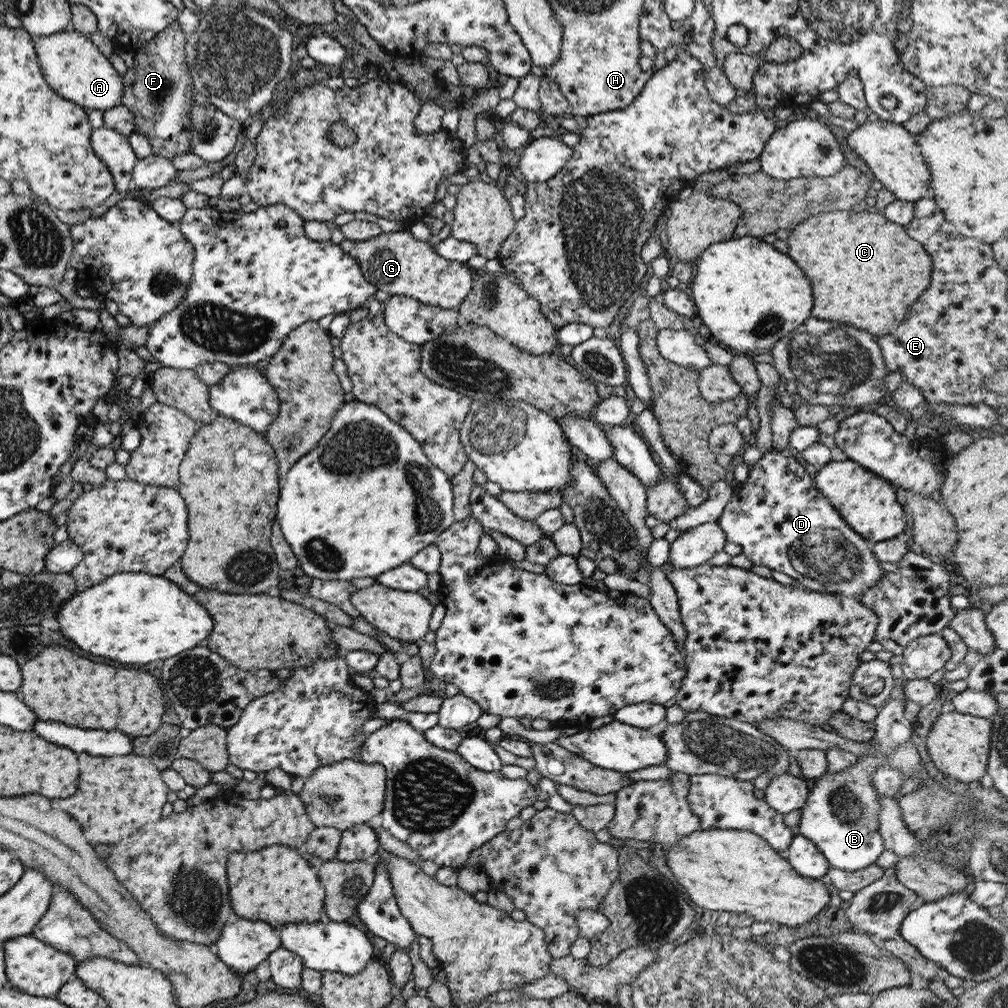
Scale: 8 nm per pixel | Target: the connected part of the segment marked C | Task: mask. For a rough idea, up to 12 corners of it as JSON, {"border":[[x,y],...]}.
{"border":[[876,211],[796,224],[819,320],[891,332],[931,259]]}

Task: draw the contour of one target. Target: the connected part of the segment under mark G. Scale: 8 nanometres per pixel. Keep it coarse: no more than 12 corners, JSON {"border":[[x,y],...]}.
{"border":[[409,230],[338,247],[376,290],[457,309],[475,273]]}

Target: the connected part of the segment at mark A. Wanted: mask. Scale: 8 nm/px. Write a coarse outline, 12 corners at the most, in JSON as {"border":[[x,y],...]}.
{"border":[[32,35],[43,80],[85,110],[121,105],[88,35]]}

